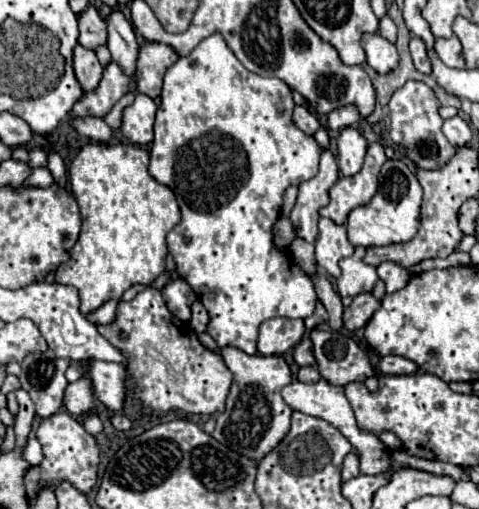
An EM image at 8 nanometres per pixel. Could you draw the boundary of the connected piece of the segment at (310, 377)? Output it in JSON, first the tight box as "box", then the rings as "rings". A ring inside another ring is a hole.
{"box":[297,367,321,383],"rings":[[[301,367],[297,377],[299,377],[299,381],[303,381],[303,383],[315,383],[315,381],[321,379],[317,367]]]}

